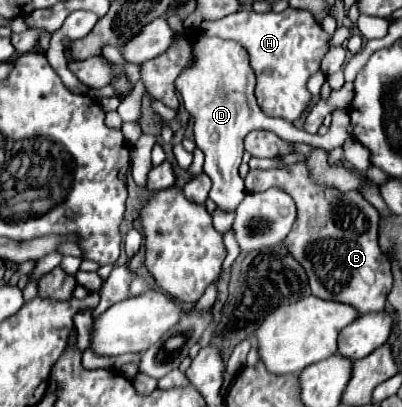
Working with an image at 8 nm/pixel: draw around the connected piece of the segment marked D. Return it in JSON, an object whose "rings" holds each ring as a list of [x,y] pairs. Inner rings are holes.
{"rings":[[[196,34],[192,38],[194,60],[182,74],[178,76],[176,90],[182,96],[184,108],[194,118],[194,138],[196,146],[204,150],[206,162],[204,172],[212,180],[210,198],[216,202],[220,210],[234,210],[246,196],[244,180],[238,174],[238,166],[242,162],[242,142],[244,136],[252,130],[270,130],[288,142],[304,142],[312,146],[320,146],[326,150],[334,150],[342,146],[346,138],[350,138],[350,114],[348,110],[332,112],[332,126],[326,136],[308,134],[304,130],[294,128],[290,122],[282,118],[272,118],[262,112],[254,96],[254,70],[250,68],[250,56],[242,44],[236,40],[222,40],[218,36],[202,36]]]}

